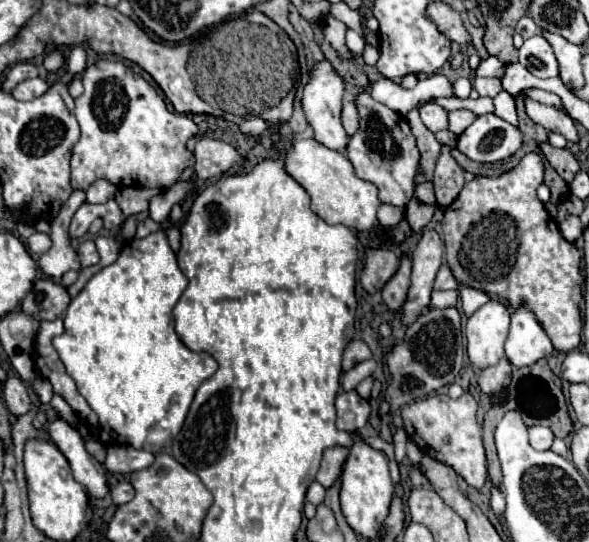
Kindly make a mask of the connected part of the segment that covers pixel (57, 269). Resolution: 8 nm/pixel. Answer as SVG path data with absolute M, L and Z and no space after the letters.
M75 189L51 225L51 233L49 233L51 241L53 241L51 249L47 253L39 255L39 259L37 259L39 269L53 281L59 281L61 275L71 269L79 269L79 259L73 249L71 237L67 235L67 227L71 223L73 213L79 209L79 205L83 201L85 201L85 191Z

